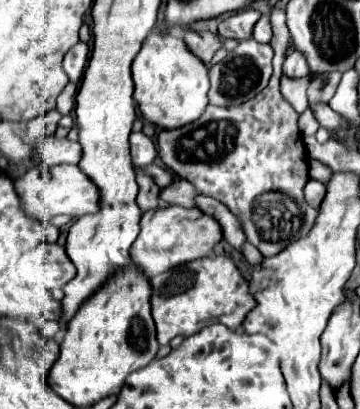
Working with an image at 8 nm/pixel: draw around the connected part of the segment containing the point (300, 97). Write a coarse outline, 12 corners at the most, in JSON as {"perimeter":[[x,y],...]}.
{"perimeter":[[282,77],[280,91],[298,113],[308,109],[308,79]]}

